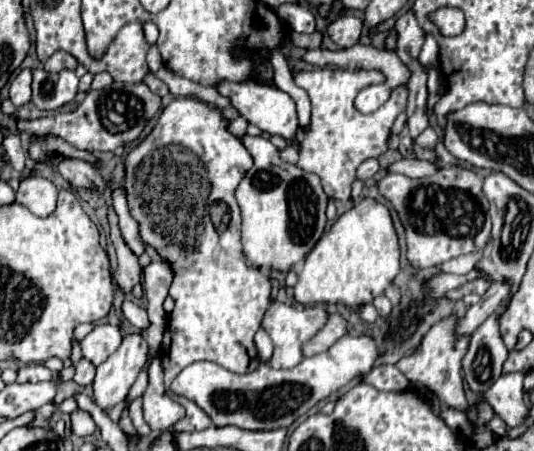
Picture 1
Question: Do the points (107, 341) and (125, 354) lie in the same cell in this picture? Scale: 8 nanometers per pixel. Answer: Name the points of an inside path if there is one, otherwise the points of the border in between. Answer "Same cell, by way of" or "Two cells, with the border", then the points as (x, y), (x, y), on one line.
Two cells, with the border (96, 366), (104, 363), (112, 353), (116, 352), (116, 349), (121, 345), (124, 335)

